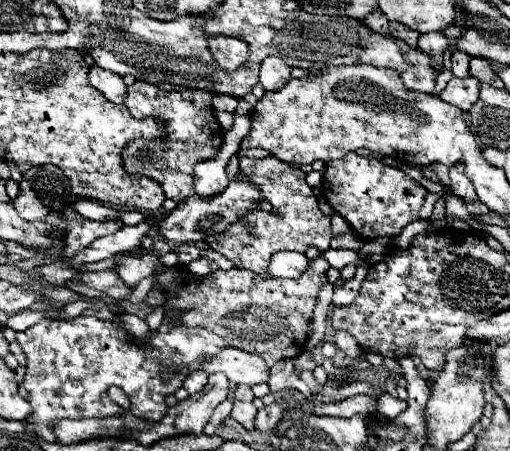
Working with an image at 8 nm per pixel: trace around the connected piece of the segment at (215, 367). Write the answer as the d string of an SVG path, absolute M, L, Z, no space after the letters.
M227 346L219 350L219 356L203 360L201 370L213 374L223 372L233 384L255 386L269 380L269 366L255 354Z

